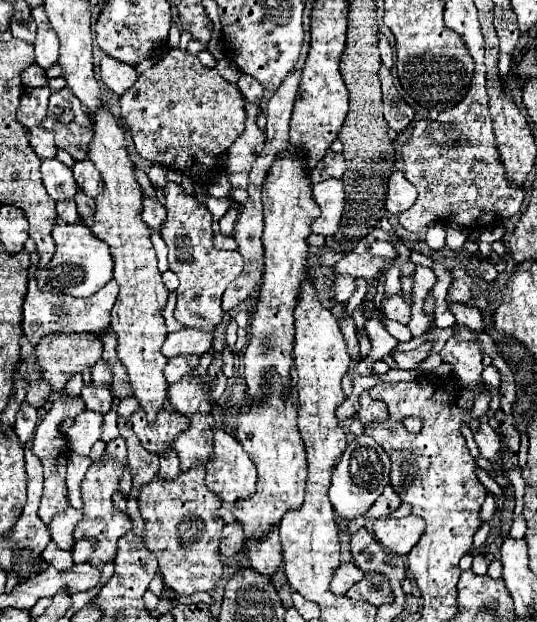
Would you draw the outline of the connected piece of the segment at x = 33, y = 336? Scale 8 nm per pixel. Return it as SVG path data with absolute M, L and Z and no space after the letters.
M35 277L29 279L29 291L27 291L27 299L23 305L23 333L29 339L31 345L37 345L39 339L45 333L81 333L81 331L101 331L105 327L109 327L109 317L111 317L111 309L117 301L117 293L119 293L119 285L115 279L111 279L103 289L99 289L97 293L93 293L87 299L77 299L71 295L59 295L59 293L43 293L37 287Z

